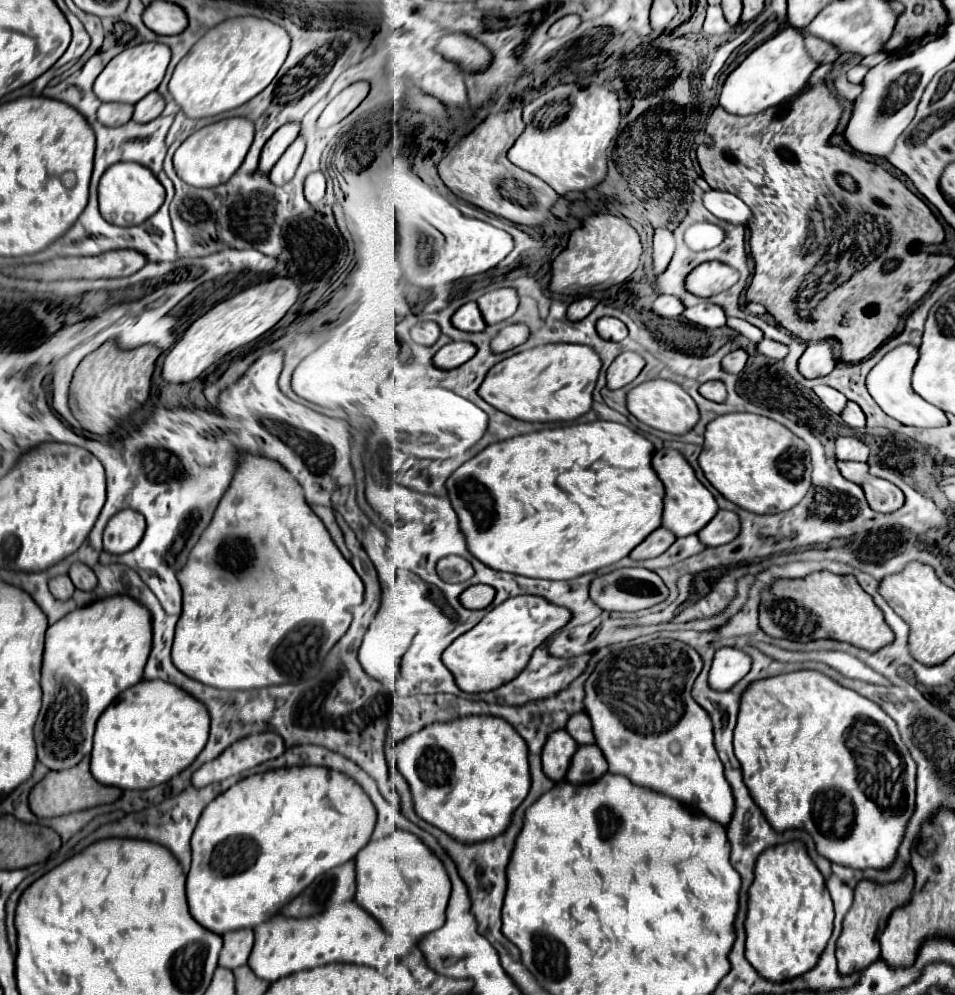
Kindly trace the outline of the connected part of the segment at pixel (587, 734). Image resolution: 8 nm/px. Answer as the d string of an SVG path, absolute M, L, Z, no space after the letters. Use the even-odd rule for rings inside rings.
M576 714L574 718L570 718L566 732L578 742L578 744L596 744L594 732L592 732L592 722L588 718L588 714Z

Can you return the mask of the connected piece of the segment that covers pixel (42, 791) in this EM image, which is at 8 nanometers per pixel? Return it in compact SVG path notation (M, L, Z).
M84 758L78 766L74 766L70 770L48 772L46 778L42 782L38 782L34 786L34 790L30 792L30 810L38 818L58 818L58 816L88 810L94 806L112 804L120 796L122 796L122 790L114 790L114 786L102 786L102 784L94 782L94 778L90 774L90 758Z

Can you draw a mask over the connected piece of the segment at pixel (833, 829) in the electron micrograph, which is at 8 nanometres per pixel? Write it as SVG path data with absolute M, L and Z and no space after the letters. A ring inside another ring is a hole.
M814 670L790 672L754 682L742 698L740 718L734 730L734 752L742 764L742 774L750 790L750 796L754 798L762 814L766 814L766 820L770 822L770 826L774 826L774 830L780 832L790 828L800 830L806 828L808 824L808 834L812 836L818 854L830 860L832 864L840 864L846 868L886 870L894 864L898 848L904 840L908 820L912 818L914 812L916 762L912 760L908 748L902 744L896 722L890 720L888 714L880 710L872 700L840 686L832 678ZM858 720L862 724L880 726L892 736L890 750L896 750L900 754L900 760L906 762L908 776L904 784L906 790L902 790L900 796L888 796L888 792L880 796L860 788L858 764L848 746L848 736Z

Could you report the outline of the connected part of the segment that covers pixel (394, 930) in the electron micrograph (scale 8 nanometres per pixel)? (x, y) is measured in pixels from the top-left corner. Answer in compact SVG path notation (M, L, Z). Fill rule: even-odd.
M394 830L378 842L368 842L356 856L354 902L374 916L388 936L398 936L406 952L444 924L448 896L450 880L442 862L410 832Z

